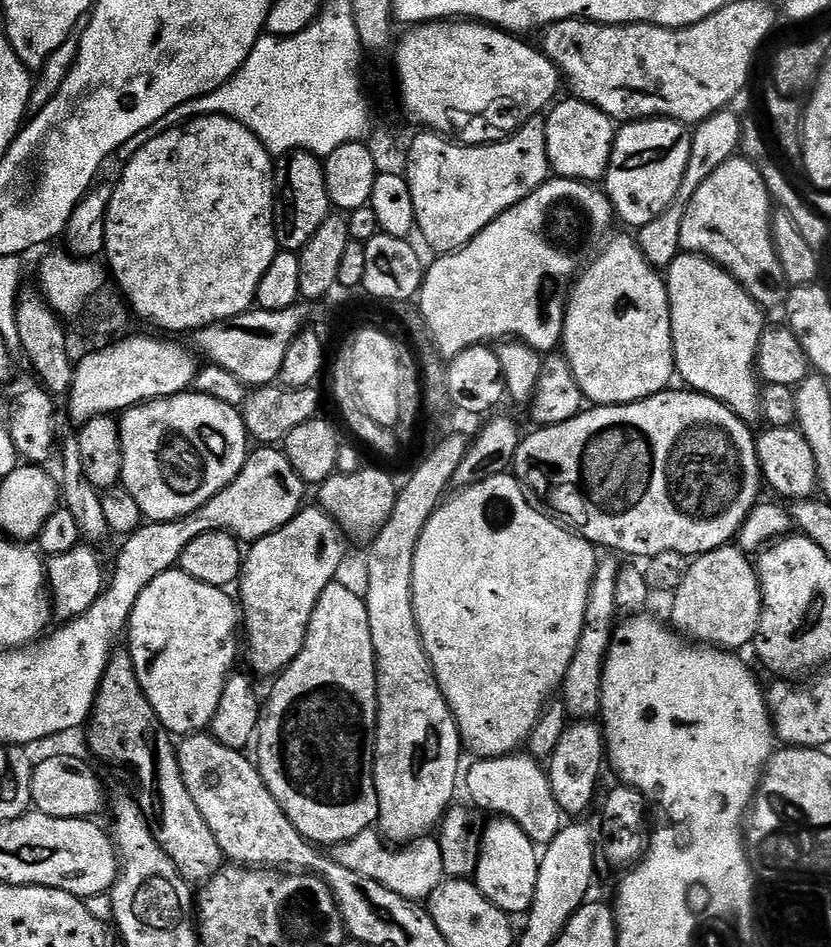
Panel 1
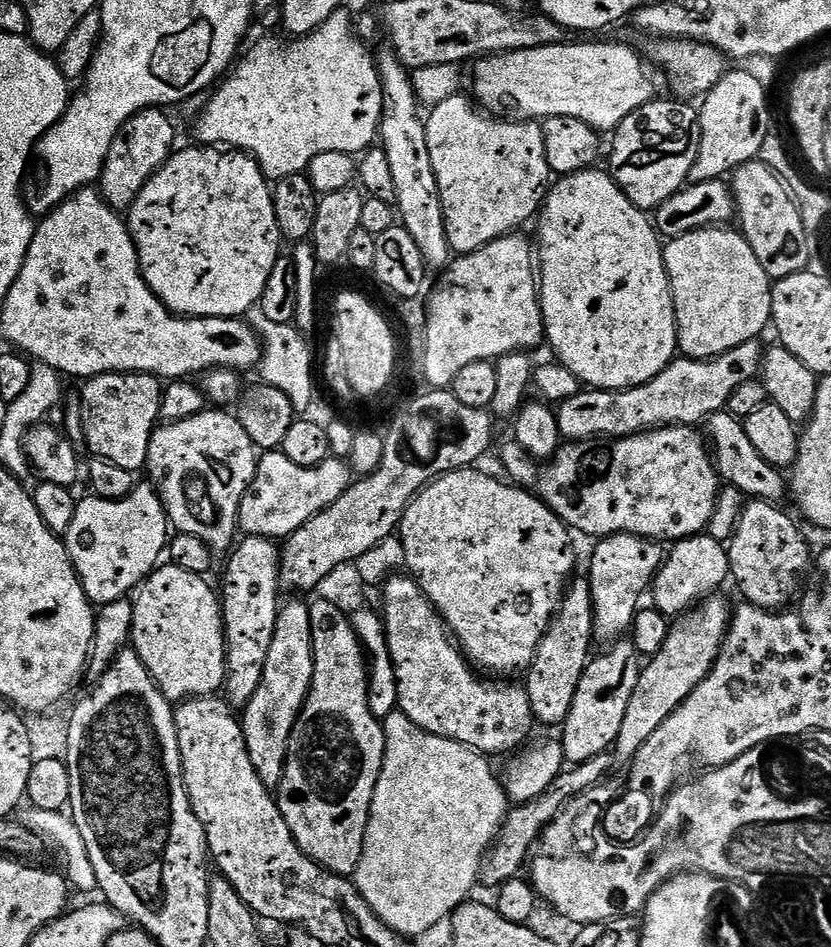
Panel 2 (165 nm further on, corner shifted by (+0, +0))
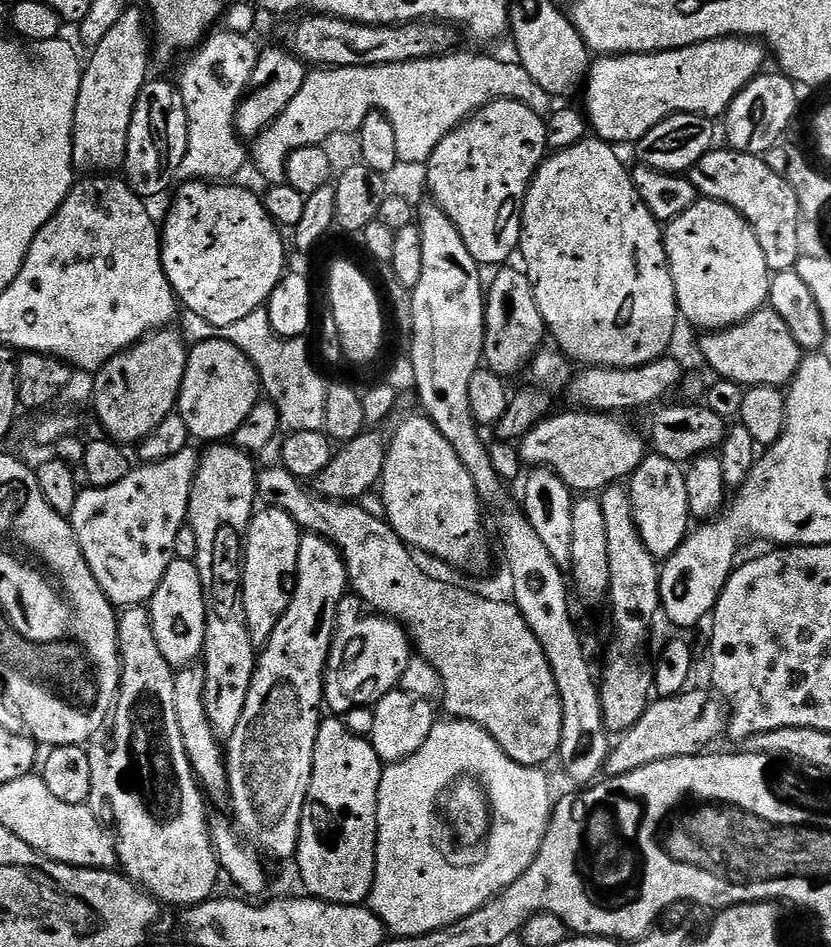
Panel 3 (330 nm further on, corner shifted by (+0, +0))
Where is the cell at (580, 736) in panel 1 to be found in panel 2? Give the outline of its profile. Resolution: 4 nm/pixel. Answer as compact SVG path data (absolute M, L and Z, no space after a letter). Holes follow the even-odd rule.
M621 638L601 652L604 653L600 657L589 659L588 671L578 682L570 714L562 725L564 758L572 766L603 756L615 745L626 719L626 710L630 710L630 698L634 698L634 690L638 686L642 657L631 639Z

